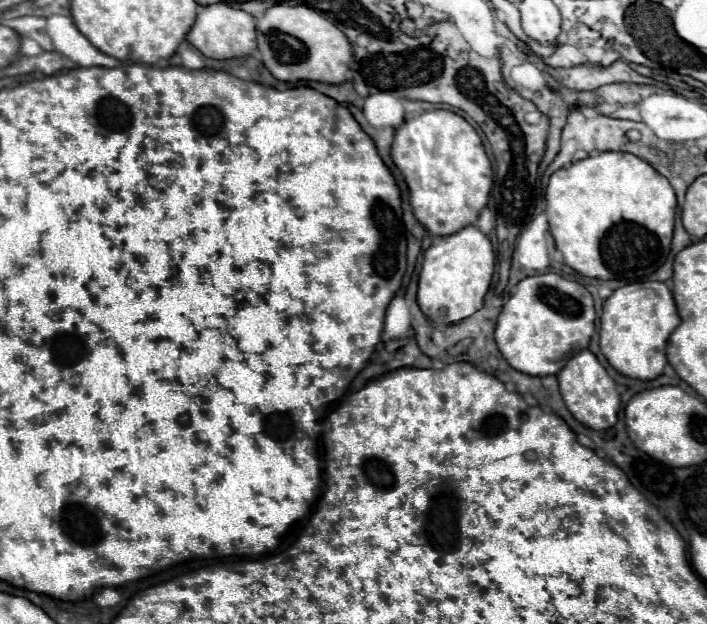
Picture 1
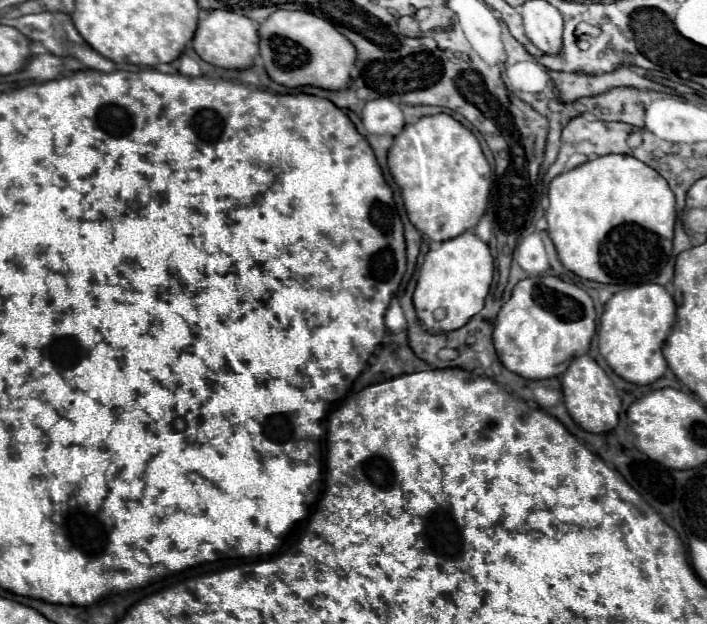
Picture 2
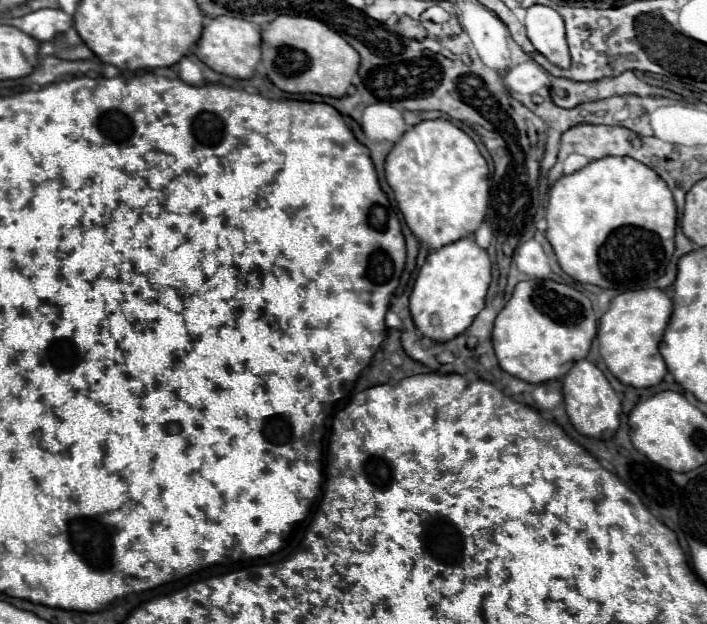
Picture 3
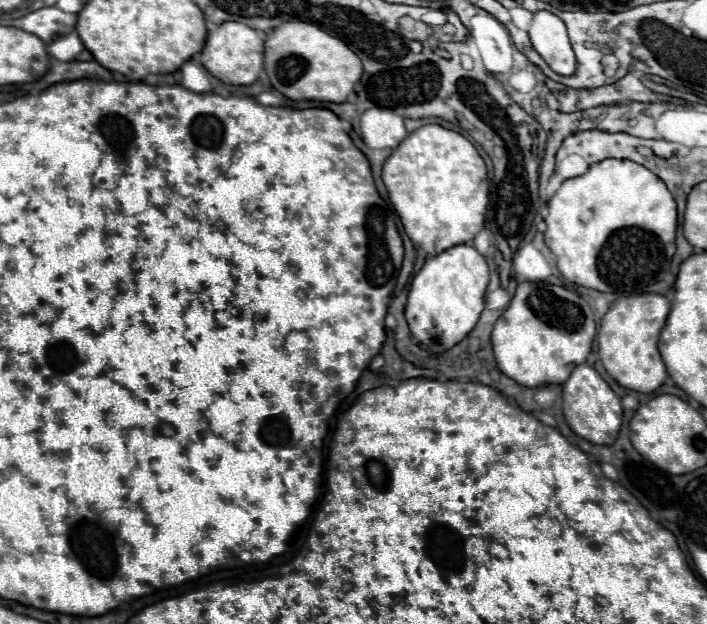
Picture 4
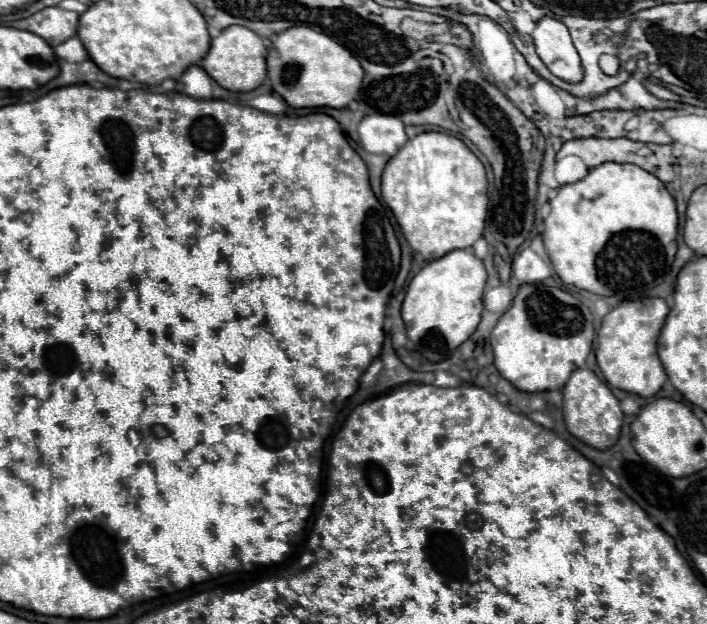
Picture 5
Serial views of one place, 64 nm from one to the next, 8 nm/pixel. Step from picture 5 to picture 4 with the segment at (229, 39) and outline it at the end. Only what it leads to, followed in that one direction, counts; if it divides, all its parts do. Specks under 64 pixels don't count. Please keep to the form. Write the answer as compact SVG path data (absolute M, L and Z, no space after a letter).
M222 22L208 32L204 48L196 54L196 60L216 78L228 84L252 84L258 80L262 70L264 38L258 30L242 24L242 22Z

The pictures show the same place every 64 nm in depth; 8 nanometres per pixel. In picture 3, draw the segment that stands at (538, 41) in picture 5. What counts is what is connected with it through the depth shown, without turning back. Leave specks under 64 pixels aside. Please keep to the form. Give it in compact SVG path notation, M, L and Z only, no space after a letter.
M534 4L526 8L526 32L534 48L540 54L544 54L550 62L558 64L560 68L570 66L564 20L554 8L542 4Z

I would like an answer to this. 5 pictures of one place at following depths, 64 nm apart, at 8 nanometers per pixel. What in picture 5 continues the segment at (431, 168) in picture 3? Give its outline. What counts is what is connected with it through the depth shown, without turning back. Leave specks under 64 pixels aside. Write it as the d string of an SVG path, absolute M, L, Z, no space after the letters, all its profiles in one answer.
M422 132L392 156L382 172L382 196L394 212L410 248L434 260L450 248L470 248L484 230L488 180L484 164L456 136Z

